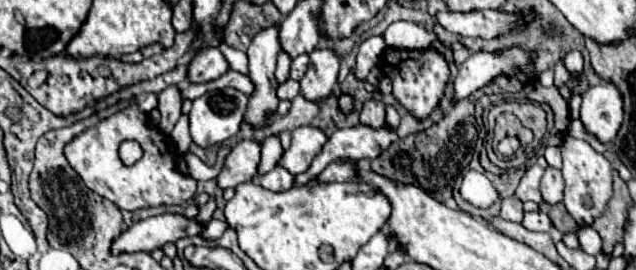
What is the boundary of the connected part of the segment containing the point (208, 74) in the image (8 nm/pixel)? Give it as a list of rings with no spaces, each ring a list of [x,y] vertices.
[[[205,47],[195,53],[191,61],[191,71],[187,77],[191,83],[207,83],[225,75],[227,69],[229,69],[229,63],[225,55],[219,49]]]

